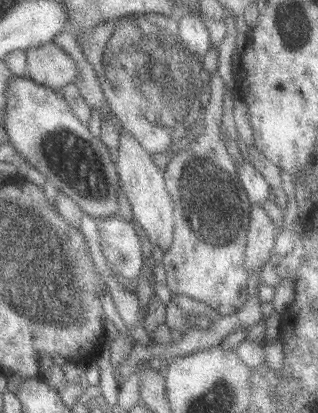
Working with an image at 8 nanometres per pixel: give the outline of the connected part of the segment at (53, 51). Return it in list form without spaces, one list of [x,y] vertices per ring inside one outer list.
[[[54,42],[28,48],[25,58],[25,77],[54,92],[72,83],[76,77],[74,61]]]

